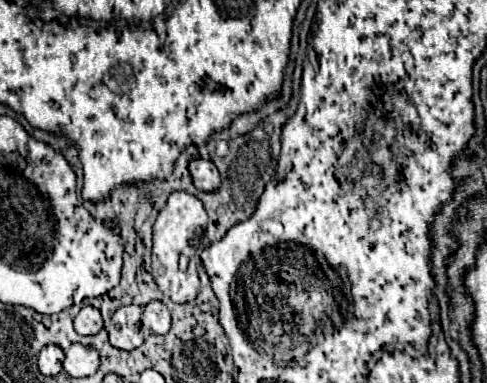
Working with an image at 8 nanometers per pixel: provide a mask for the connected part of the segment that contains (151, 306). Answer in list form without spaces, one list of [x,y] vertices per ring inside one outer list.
[[[159,300],[149,302],[143,310],[143,324],[155,334],[167,334],[169,326],[171,326],[171,314],[169,314],[167,306]]]

